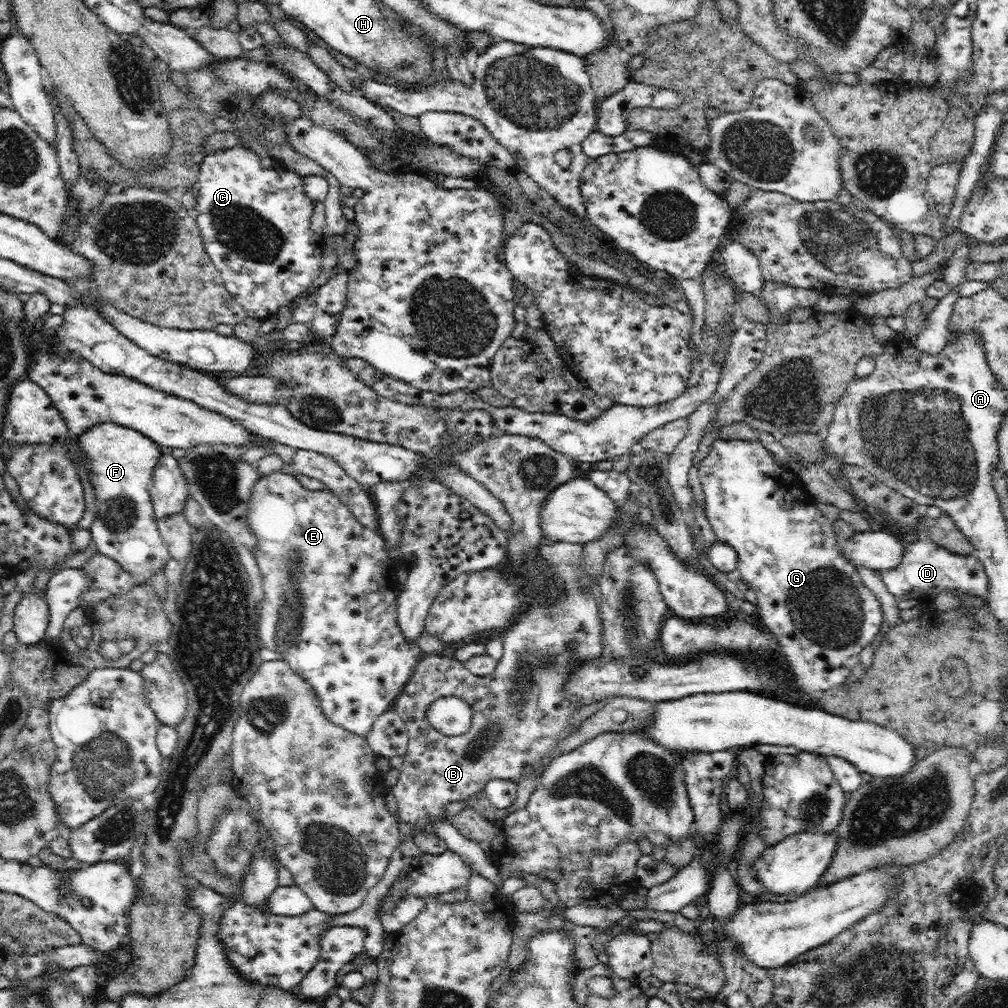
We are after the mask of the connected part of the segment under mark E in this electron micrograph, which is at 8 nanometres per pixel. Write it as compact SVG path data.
M283 471L262 476L256 481L248 501L247 525L250 527L253 536L256 537L255 553L253 555L259 573L262 575L262 588L264 591L263 599L259 603L259 621L257 624L261 646L268 648L268 650L272 648L274 652L278 652L280 658L285 660L296 674L299 674L307 681L317 696L320 709L324 710L324 715L328 718L328 721L344 727L345 730L358 736L368 736L374 722L393 706L396 697L412 676L414 667L423 654L416 642L408 642L404 638L404 633L398 624L397 608L400 586L396 581L397 570L392 566L384 537L358 522L348 506L342 504L342 501L330 489L308 490L302 486L295 475Z

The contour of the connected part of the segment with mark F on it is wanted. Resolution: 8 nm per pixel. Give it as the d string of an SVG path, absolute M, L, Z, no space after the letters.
M110 422L84 431L78 445L86 456L88 477L97 498L98 510L89 529L98 552L113 558L135 576L136 584L148 583L171 558L157 527L149 492L154 467L163 454L159 444L136 429Z

